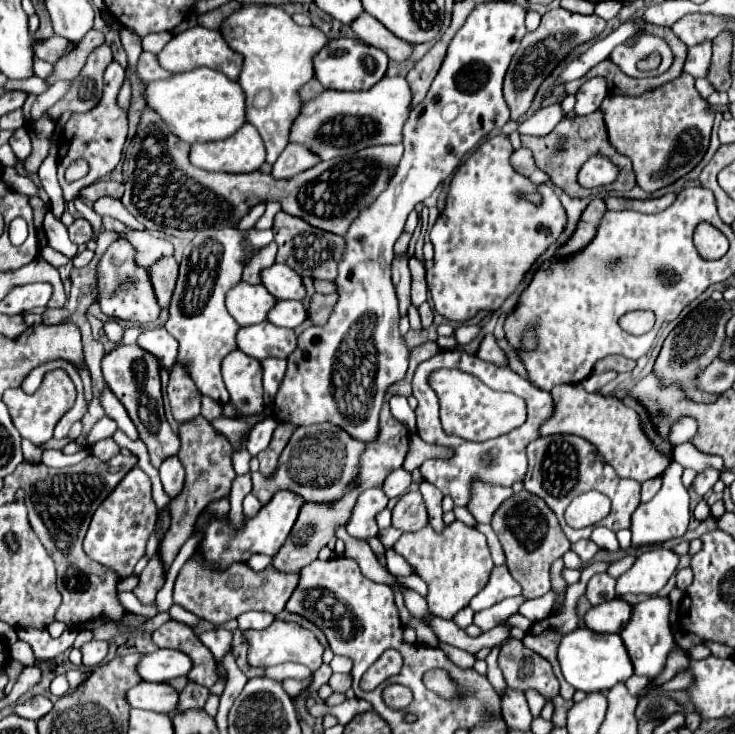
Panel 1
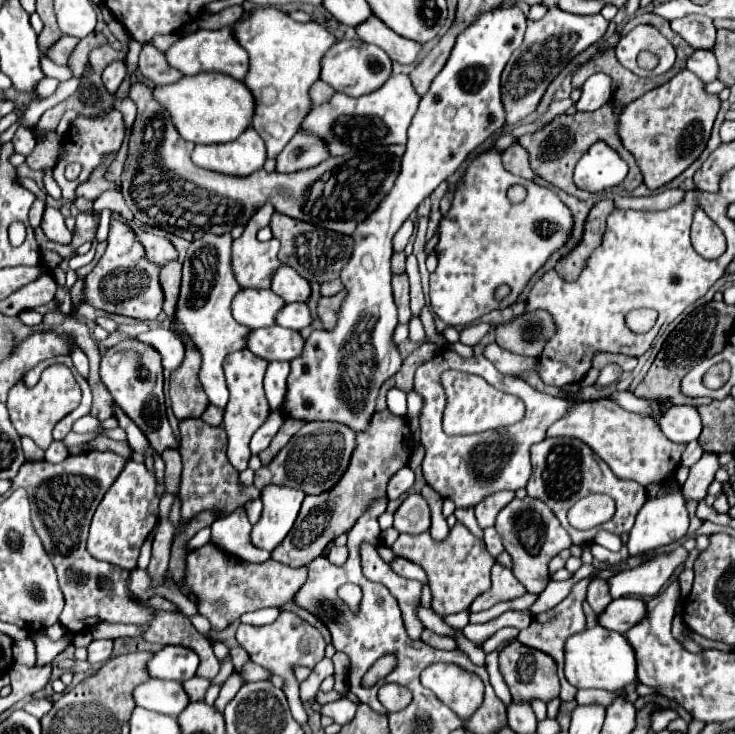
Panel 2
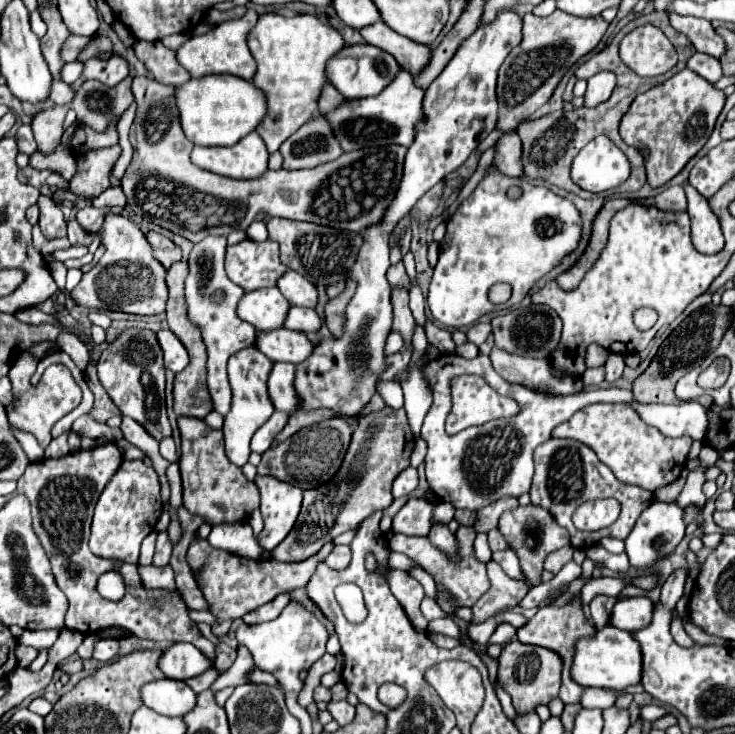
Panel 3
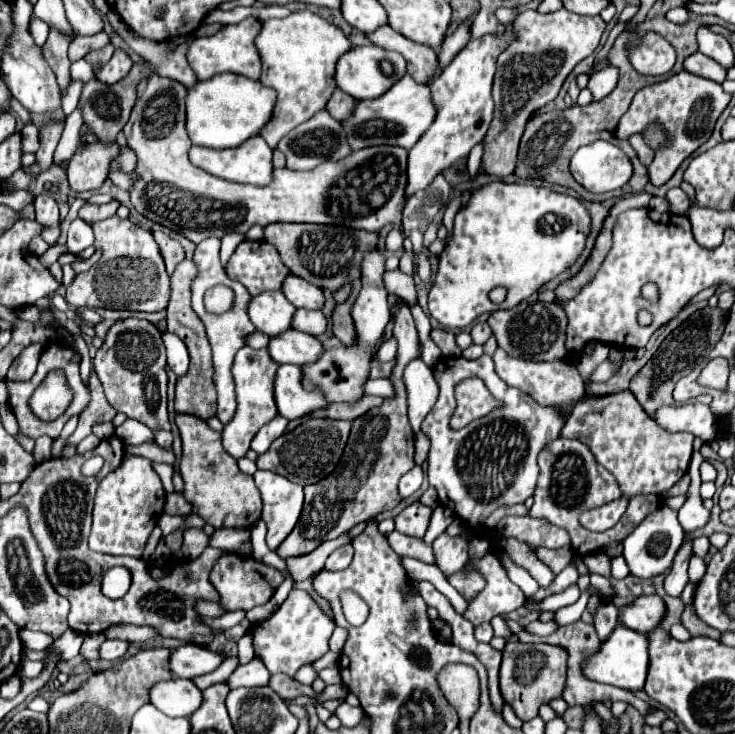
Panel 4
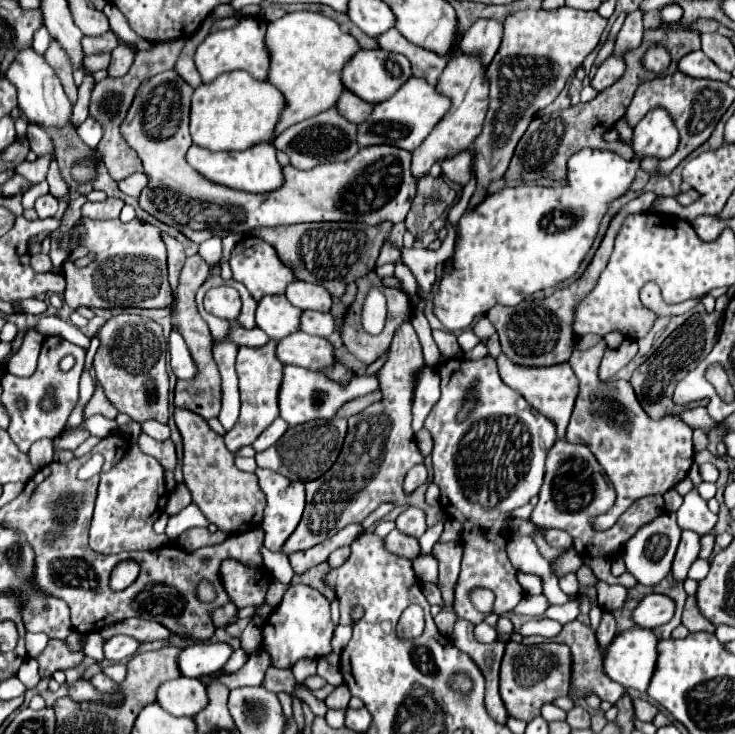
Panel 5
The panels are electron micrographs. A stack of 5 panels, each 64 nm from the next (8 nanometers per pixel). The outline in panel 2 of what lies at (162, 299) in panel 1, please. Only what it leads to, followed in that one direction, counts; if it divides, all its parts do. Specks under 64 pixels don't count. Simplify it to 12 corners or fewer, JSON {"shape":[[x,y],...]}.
{"shape":[[172,260],[160,268],[162,308],[170,318],[180,292],[182,264]]}

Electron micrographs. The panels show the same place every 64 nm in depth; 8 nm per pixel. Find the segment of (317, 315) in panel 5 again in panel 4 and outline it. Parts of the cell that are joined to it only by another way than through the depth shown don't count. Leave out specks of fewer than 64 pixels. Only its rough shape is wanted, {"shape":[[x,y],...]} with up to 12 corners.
{"shape":[[300,308],[292,316],[292,328],[324,334],[328,320],[320,310]]}

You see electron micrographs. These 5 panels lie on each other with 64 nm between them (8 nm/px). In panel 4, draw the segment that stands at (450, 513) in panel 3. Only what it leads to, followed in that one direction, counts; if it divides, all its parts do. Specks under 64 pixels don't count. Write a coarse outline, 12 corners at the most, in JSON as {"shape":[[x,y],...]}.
{"shape":[[438,504],[424,540],[432,542],[448,528],[454,514]]}

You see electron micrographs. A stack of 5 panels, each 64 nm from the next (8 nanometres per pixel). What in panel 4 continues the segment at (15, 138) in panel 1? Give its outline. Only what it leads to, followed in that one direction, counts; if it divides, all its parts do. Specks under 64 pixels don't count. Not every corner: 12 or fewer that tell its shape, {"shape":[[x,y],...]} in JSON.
{"shape":[[28,124],[20,130],[24,152],[38,150],[38,128]]}

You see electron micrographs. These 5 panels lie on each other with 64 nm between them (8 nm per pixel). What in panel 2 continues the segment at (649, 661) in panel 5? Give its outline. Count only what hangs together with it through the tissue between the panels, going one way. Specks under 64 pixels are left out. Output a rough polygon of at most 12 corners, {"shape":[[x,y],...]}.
{"shape":[[586,628],[564,642],[576,688],[636,682],[624,634]]}

